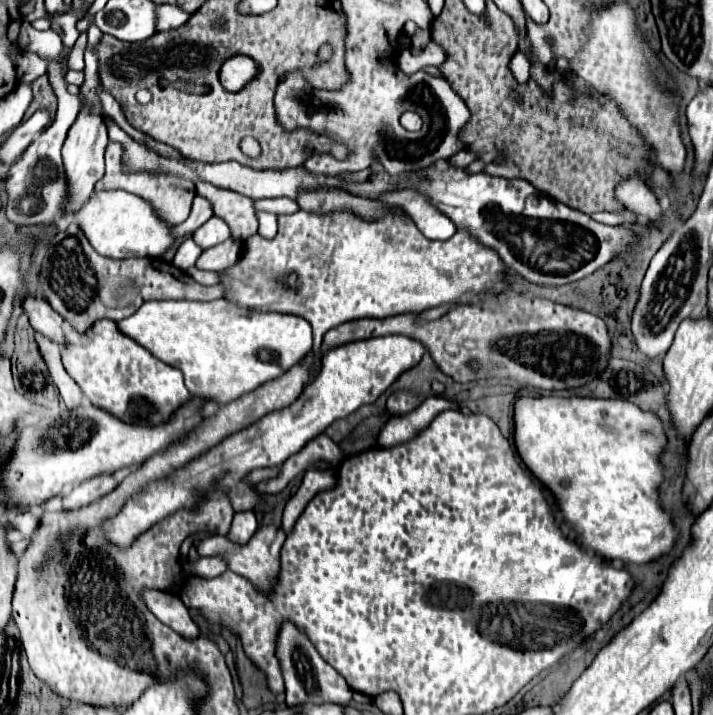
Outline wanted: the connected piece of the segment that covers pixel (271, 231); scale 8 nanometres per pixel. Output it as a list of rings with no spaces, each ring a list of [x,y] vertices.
[[[258,212],[258,222],[260,222],[260,230],[258,230],[260,236],[274,238],[278,234],[278,216],[276,214]]]

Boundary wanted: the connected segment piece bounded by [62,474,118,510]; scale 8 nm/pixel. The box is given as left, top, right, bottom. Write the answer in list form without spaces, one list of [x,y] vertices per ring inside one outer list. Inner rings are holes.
[[[102,474],[102,476],[94,476],[86,482],[82,482],[78,488],[74,488],[68,496],[62,498],[64,508],[66,510],[74,510],[78,506],[90,504],[94,502],[94,498],[102,498],[102,494],[108,494],[110,490],[114,490],[118,486],[118,480],[114,474]]]

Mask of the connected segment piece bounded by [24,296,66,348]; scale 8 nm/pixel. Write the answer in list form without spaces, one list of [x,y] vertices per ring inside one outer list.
[[[26,296],[24,300],[24,310],[30,316],[30,324],[36,332],[40,332],[42,336],[46,336],[48,340],[56,342],[58,346],[66,346],[66,336],[64,336],[64,318],[52,310],[52,306],[38,298],[38,296]]]

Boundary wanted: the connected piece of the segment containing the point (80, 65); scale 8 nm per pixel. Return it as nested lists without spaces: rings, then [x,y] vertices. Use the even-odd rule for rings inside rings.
[[[81,32],[76,44],[70,49],[67,56],[67,65],[71,70],[84,69],[84,50],[87,44],[87,32]]]

